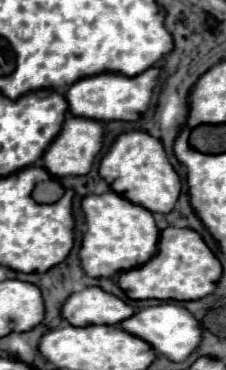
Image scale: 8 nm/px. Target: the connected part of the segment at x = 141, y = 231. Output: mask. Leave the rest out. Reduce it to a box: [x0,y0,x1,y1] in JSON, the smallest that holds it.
[79,192,159,278]

